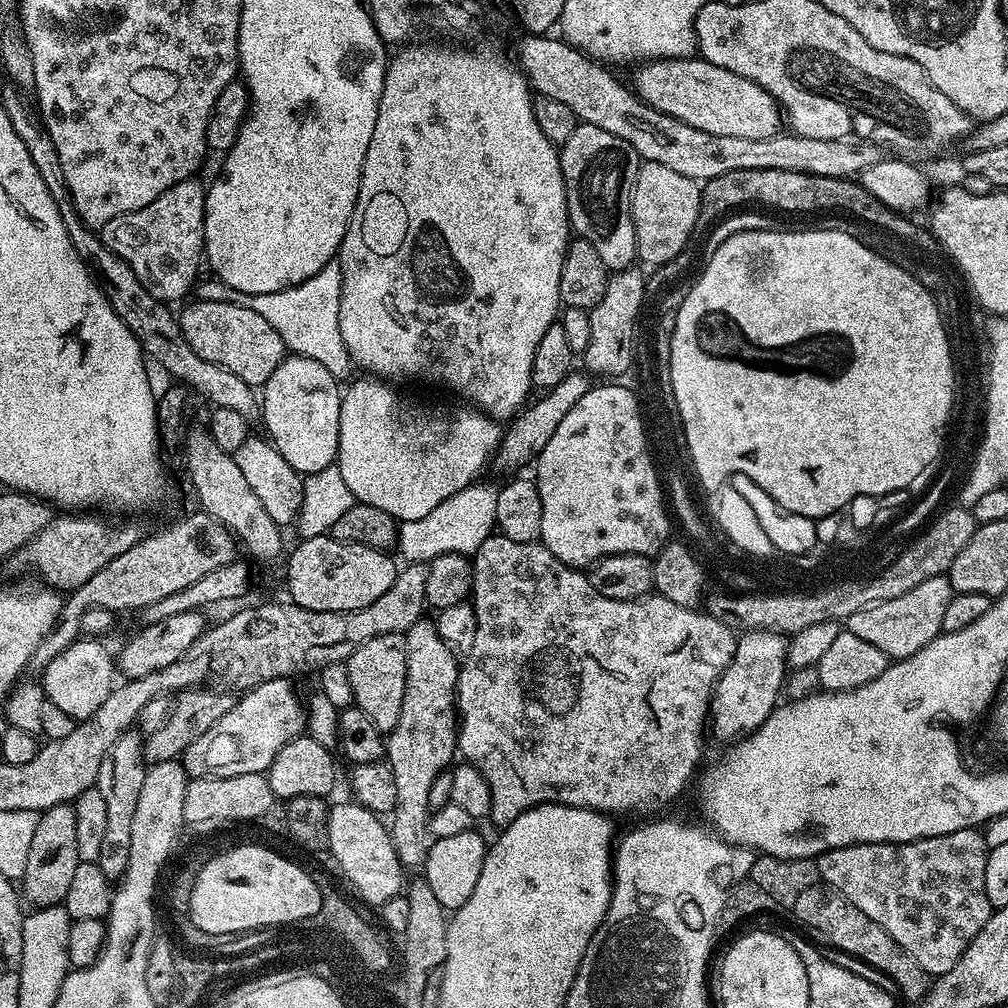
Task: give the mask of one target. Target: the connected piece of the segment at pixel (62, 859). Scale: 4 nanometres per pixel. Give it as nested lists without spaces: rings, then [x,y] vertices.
[[[59,804],[50,806],[45,812],[38,815],[38,827],[34,830],[34,839],[30,841],[30,855],[26,857],[26,874],[22,881],[22,896],[25,901],[32,903],[33,909],[49,908],[51,904],[63,905],[66,898],[66,889],[70,887],[74,870],[78,870],[81,864],[78,854],[78,842],[76,841],[76,831],[74,823],[74,810],[72,804]]]

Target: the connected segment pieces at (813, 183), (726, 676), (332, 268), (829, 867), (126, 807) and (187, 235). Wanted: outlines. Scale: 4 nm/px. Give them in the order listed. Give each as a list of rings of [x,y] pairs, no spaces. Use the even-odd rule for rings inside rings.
[[[769,168],[766,170],[734,170],[727,171],[726,174],[720,174],[717,178],[703,183],[697,223],[704,226],[726,213],[727,210],[752,202],[788,212],[800,212],[799,214],[812,214],[819,212],[818,210],[826,210],[825,212],[848,210],[852,215],[862,218],[878,230],[884,230],[886,212],[892,210],[862,187],[859,181],[849,177],[810,175],[805,172],[770,170]]]
[[[763,630],[743,633],[736,641],[730,666],[726,666],[712,692],[711,735],[713,732],[724,746],[728,746],[756,732],[758,726],[762,726],[762,722],[766,722],[766,718],[778,707],[789,670],[788,640],[781,633]]]
[[[333,262],[293,288],[253,296],[244,294],[239,297],[238,302],[254,310],[254,314],[262,314],[262,318],[266,318],[266,322],[270,322],[270,326],[278,330],[289,353],[311,354],[315,360],[322,362],[322,366],[326,366],[326,370],[330,370],[330,374],[344,378],[344,375],[354,368],[354,361],[346,350],[346,342],[342,340],[340,329],[343,296],[344,276],[340,273],[339,263]]]
[[[976,828],[954,830],[941,836],[924,836],[905,844],[855,844],[829,848],[815,857],[821,881],[846,898],[870,922],[878,922],[929,977],[945,976],[960,961],[966,946],[986,926],[993,907],[986,898],[986,862],[990,849],[983,831]]]
[[[132,730],[125,732],[118,742],[114,742],[114,746],[110,746],[110,750],[106,750],[106,758],[102,758],[102,766],[98,766],[94,787],[106,801],[106,831],[96,863],[102,874],[113,882],[123,876],[126,862],[130,860],[130,829],[134,827],[134,809],[138,806],[138,794],[142,794],[145,771],[144,740]]]
[[[193,178],[191,180],[183,180],[174,186],[170,186],[170,190],[166,190],[158,198],[154,198],[154,202],[150,202],[150,206],[142,206],[142,210],[134,210],[122,214],[118,218],[114,218],[110,222],[106,222],[99,229],[98,235],[101,240],[111,250],[115,256],[120,256],[125,262],[134,270],[134,274],[138,274],[138,278],[146,286],[146,290],[150,290],[150,294],[154,294],[159,300],[165,302],[173,302],[172,300],[183,301],[188,291],[192,288],[192,283],[196,280],[196,275],[200,272],[200,264],[202,268],[202,261],[205,259],[204,254],[204,198],[206,195],[205,185],[199,184],[199,179]]]

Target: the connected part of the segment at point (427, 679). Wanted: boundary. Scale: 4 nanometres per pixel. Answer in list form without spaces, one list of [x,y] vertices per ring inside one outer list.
[[[421,618],[414,622],[406,633],[406,639],[406,698],[402,698],[398,726],[394,726],[394,730],[386,736],[386,763],[390,770],[394,770],[398,793],[398,802],[390,814],[390,831],[401,866],[406,870],[420,870],[433,842],[428,830],[430,786],[434,786],[434,778],[438,778],[438,774],[453,763],[452,755],[455,757],[458,752],[456,683],[460,677],[460,664],[450,646],[442,642],[431,619]]]

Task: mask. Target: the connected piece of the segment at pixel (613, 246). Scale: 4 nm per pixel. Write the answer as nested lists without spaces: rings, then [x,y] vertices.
[[[583,122],[577,123],[574,134],[559,145],[558,151],[571,231],[598,250],[598,258],[609,270],[633,267],[637,254],[632,187],[642,163],[639,154],[622,138],[614,138],[607,130]]]

